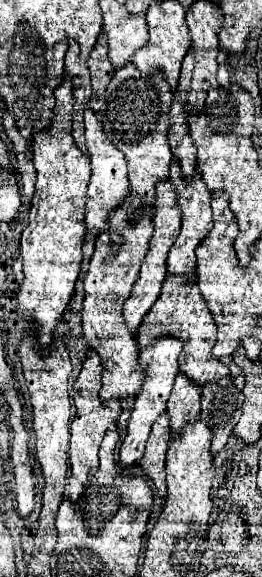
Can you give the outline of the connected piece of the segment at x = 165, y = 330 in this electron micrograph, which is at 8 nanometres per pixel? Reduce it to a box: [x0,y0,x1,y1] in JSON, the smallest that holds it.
[136,274,230,386]

